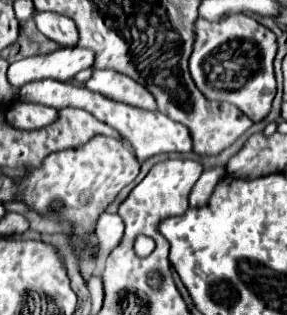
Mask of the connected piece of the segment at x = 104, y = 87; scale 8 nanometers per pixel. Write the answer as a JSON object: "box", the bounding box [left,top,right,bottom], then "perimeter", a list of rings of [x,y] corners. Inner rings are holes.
{"box":[86,69,156,111],"perimeter":[[[94,69],[86,87],[90,91],[102,93],[108,99],[122,101],[122,103],[128,103],[140,109],[156,111],[152,93],[144,89],[140,83],[136,83],[134,79],[130,79],[128,75],[122,75],[114,69]]]}

